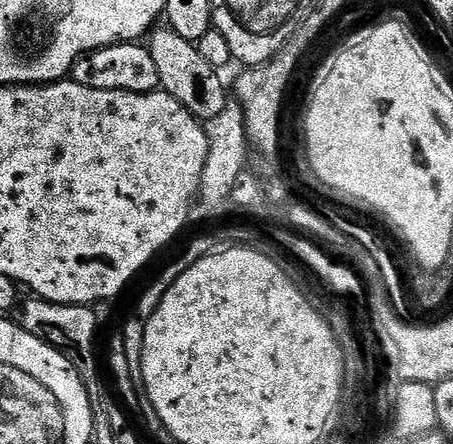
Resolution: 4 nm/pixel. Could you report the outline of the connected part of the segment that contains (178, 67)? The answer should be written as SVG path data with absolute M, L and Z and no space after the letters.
M167 26L158 27L148 40L147 47L155 62L155 70L159 70L160 91L171 94L175 102L179 102L202 122L215 118L227 103L225 84L217 77L220 76L218 69L207 66L207 61L203 59L203 54L199 54L196 43L187 38L179 38L179 34L175 34Z

